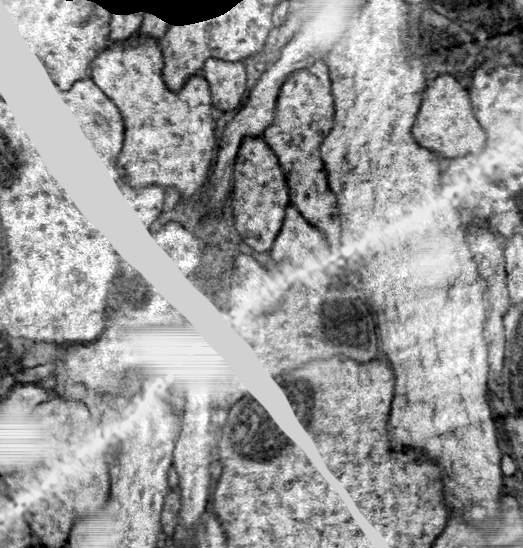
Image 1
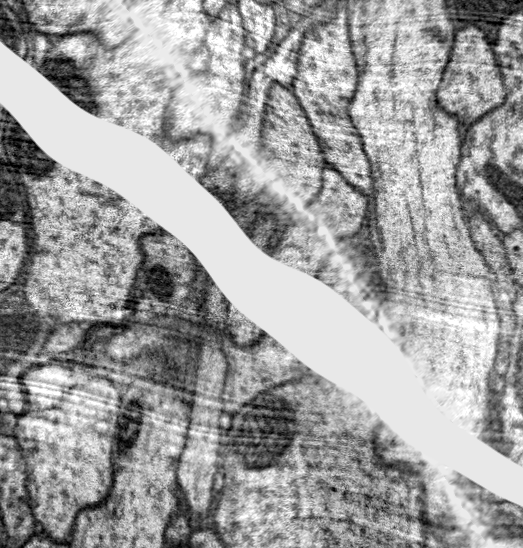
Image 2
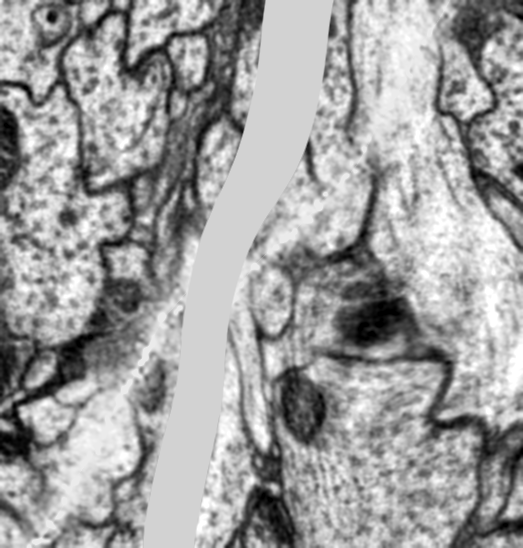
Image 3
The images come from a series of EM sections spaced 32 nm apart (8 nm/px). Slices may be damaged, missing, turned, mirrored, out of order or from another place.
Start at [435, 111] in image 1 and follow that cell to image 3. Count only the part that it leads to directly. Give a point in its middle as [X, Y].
[464, 93]

